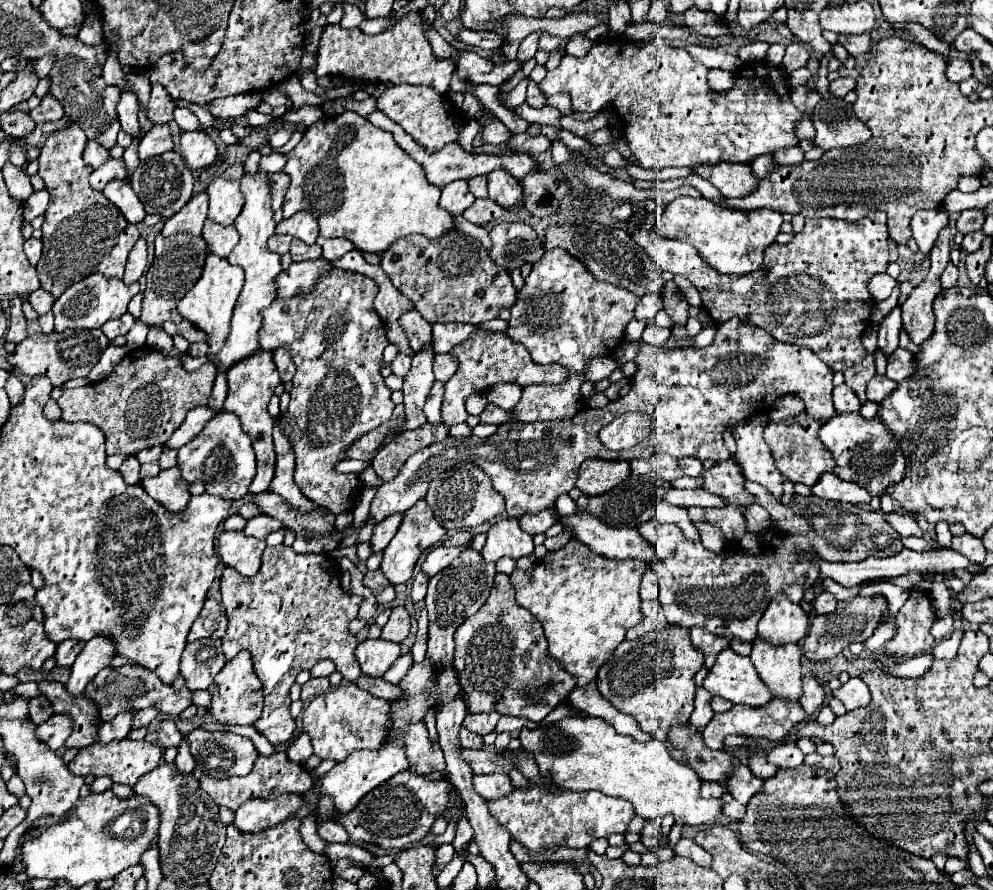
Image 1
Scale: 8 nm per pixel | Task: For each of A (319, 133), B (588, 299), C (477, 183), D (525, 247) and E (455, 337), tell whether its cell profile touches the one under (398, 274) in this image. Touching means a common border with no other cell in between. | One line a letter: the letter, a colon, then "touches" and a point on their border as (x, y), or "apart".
A: touches (420, 235)
B: touches (514, 300)
C: apart
D: touches (496, 262)
E: touches (455, 321)

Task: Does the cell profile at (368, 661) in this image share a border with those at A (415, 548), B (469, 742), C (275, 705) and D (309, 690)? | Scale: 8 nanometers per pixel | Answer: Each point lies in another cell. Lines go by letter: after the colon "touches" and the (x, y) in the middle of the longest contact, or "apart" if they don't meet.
A: apart
B: apart
C: touches (357, 659)
D: apart

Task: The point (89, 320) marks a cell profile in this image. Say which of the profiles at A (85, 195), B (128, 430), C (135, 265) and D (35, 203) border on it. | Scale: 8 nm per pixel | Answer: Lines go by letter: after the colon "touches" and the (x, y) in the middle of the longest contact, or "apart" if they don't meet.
A: touches (87, 276)
B: apart
C: touches (128, 283)
D: apart

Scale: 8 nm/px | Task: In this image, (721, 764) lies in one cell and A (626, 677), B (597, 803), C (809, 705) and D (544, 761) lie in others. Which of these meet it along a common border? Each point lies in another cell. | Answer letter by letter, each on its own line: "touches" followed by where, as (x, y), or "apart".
A: touches (677, 726)
B: apart
C: apart
D: touches (695, 772)

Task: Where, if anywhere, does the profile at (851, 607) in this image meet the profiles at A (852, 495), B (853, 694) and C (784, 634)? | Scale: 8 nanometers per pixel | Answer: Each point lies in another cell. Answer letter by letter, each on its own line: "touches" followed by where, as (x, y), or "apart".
A: apart
B: apart
C: touches (807, 631)

